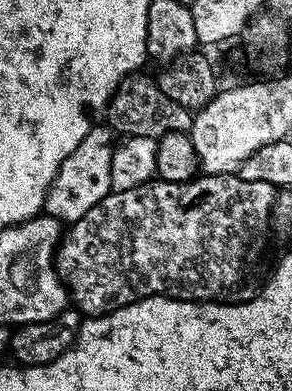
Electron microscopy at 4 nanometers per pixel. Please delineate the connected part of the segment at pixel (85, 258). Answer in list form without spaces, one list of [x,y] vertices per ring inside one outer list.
[[[212,173],[210,175],[196,176],[194,179],[186,181],[185,183],[169,183],[168,181],[152,179],[141,187],[129,187],[129,191],[112,191],[108,193],[105,199],[101,199],[101,203],[97,203],[97,207],[92,207],[89,211],[85,211],[85,215],[81,215],[81,219],[70,222],[69,228],[64,232],[59,242],[59,246],[55,248],[55,270],[59,278],[63,281],[63,286],[67,289],[70,304],[78,309],[80,314],[86,315],[87,317],[97,317],[101,313],[111,313],[115,309],[131,305],[135,301],[140,301],[146,297],[175,297],[178,301],[218,301],[220,303],[238,303],[240,301],[253,299],[255,294],[260,292],[261,289],[261,276],[259,277],[259,272],[263,269],[263,252],[267,249],[267,229],[269,233],[269,230],[272,228],[271,212],[275,206],[276,192],[275,186],[269,183],[249,183],[249,179],[241,179],[237,175]]]

